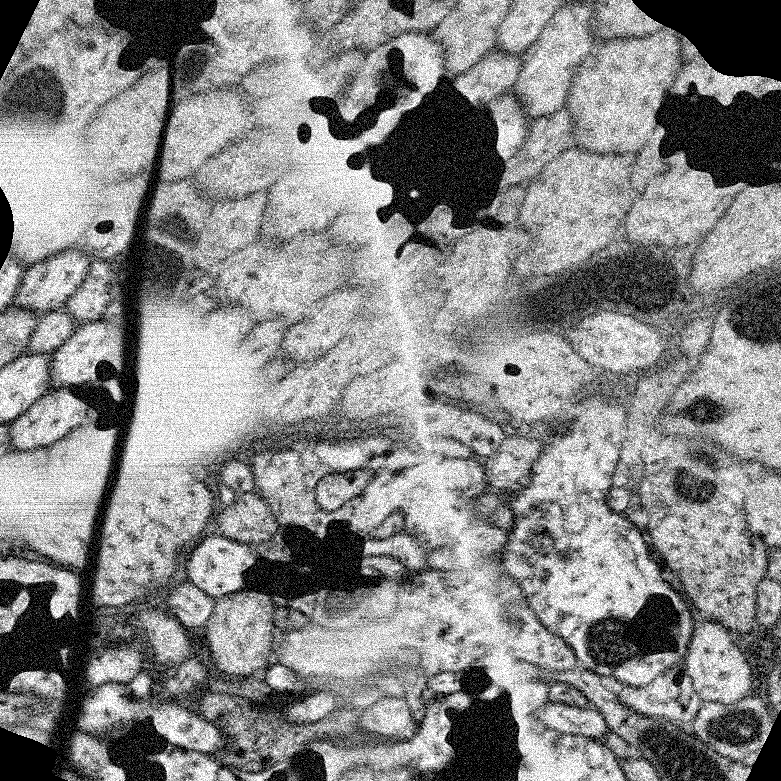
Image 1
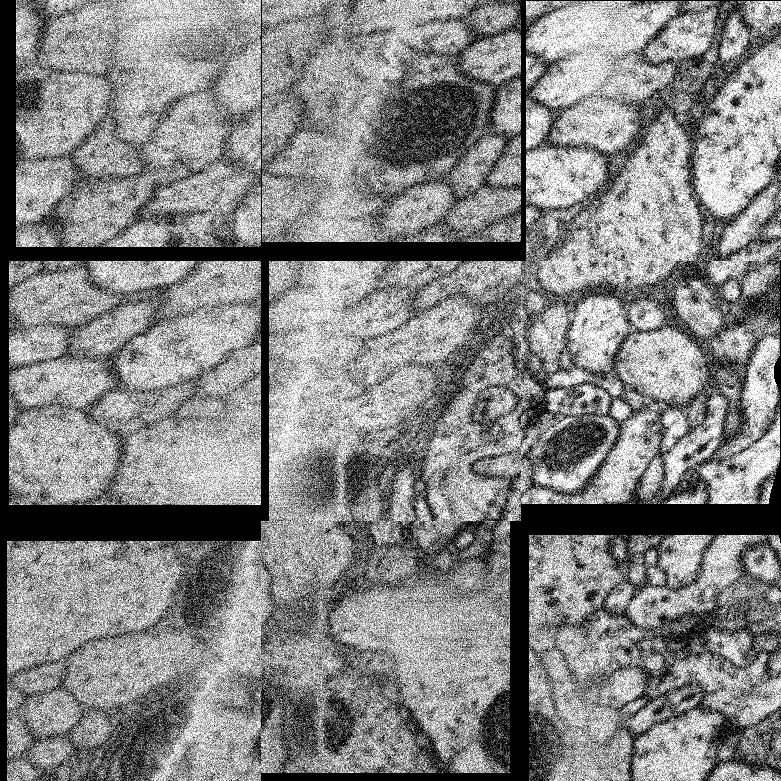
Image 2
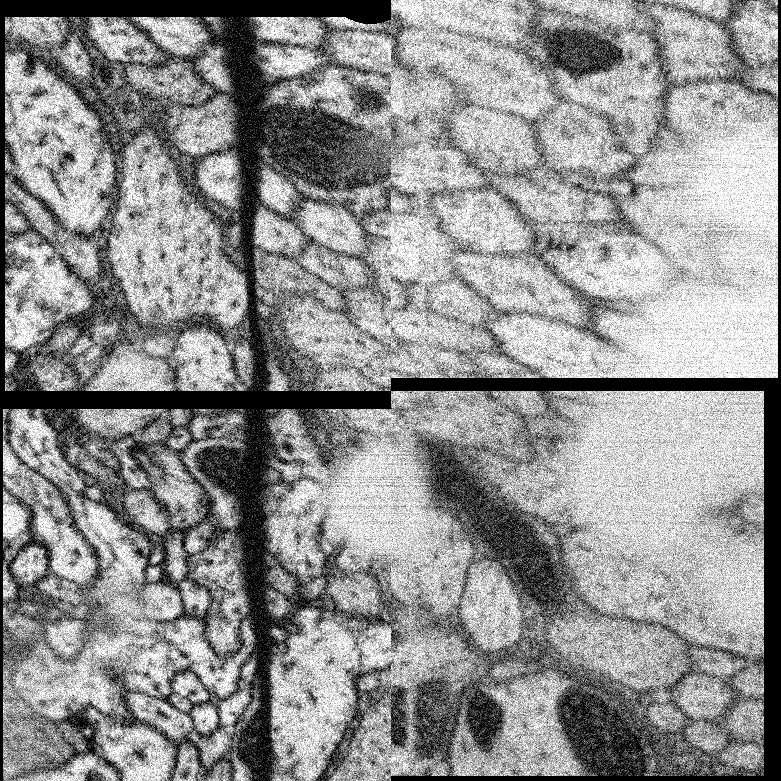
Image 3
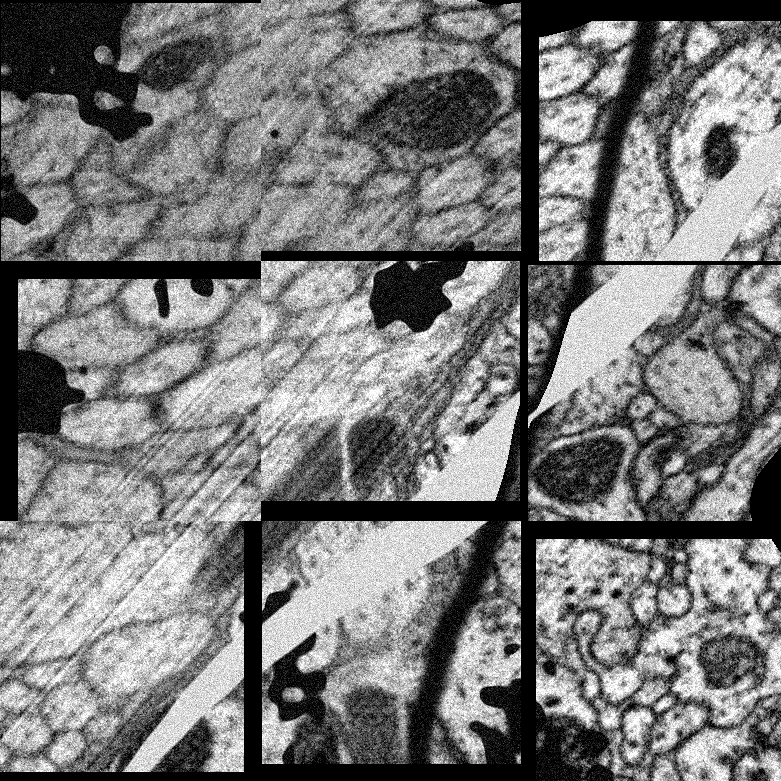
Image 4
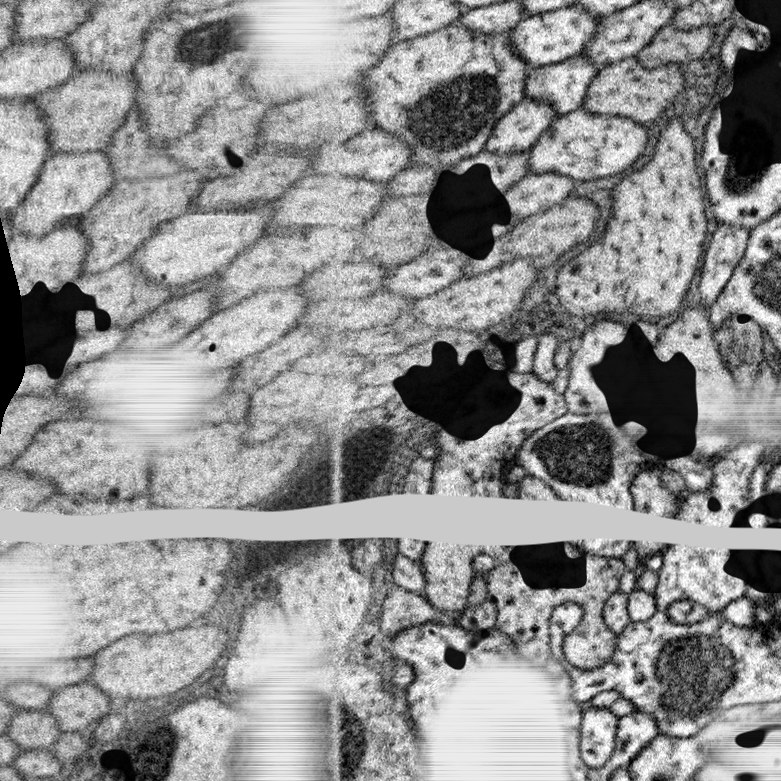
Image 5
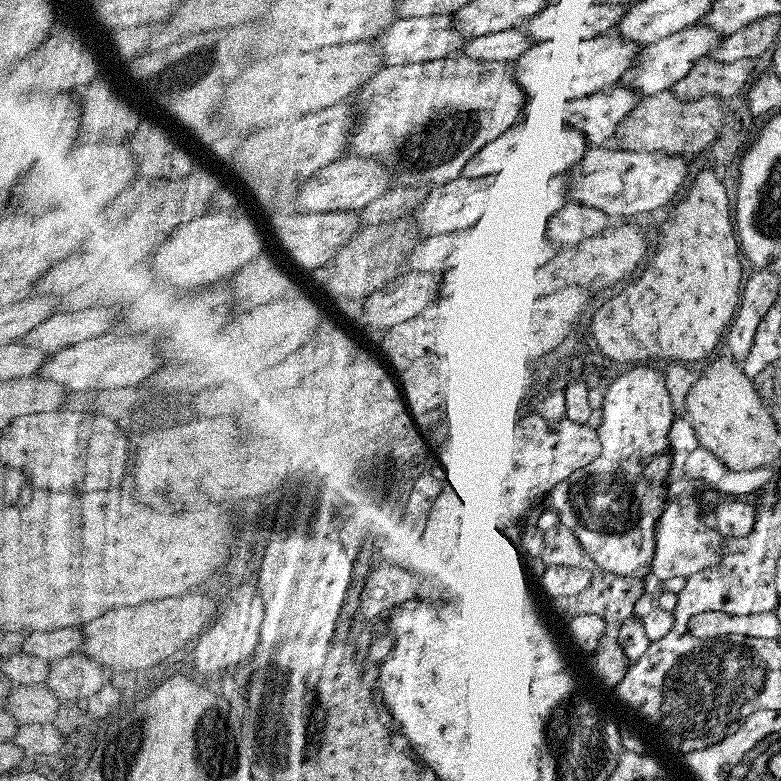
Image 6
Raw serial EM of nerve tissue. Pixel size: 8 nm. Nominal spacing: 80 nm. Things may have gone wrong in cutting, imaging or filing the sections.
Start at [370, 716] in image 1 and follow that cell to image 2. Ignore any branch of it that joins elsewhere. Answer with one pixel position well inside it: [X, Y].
[681, 554]

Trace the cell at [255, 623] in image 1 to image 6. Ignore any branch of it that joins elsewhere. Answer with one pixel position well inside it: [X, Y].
[728, 418]

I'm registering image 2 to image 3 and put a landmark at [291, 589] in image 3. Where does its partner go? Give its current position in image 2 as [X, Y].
[447, 571]

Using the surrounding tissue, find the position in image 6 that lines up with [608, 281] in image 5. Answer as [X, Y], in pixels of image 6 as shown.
[640, 315]

